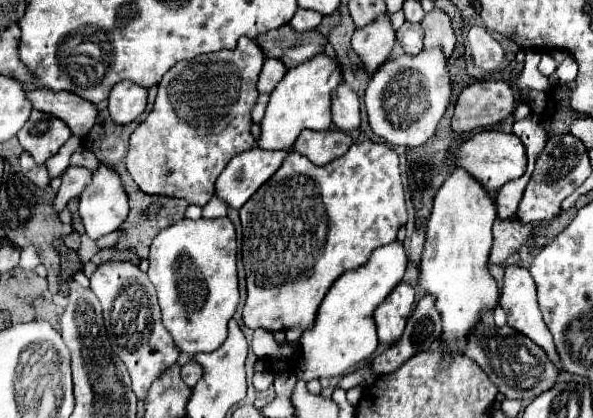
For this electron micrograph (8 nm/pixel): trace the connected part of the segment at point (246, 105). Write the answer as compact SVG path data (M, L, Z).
M241 38L237 48L219 50L213 54L201 54L193 60L177 62L159 82L159 92L153 110L137 126L129 140L127 170L145 194L159 194L171 198L185 198L189 204L205 206L215 194L217 176L229 164L229 160L241 152L253 148L255 140L251 136L251 110L259 98L257 78L263 68L265 56L251 38Z

